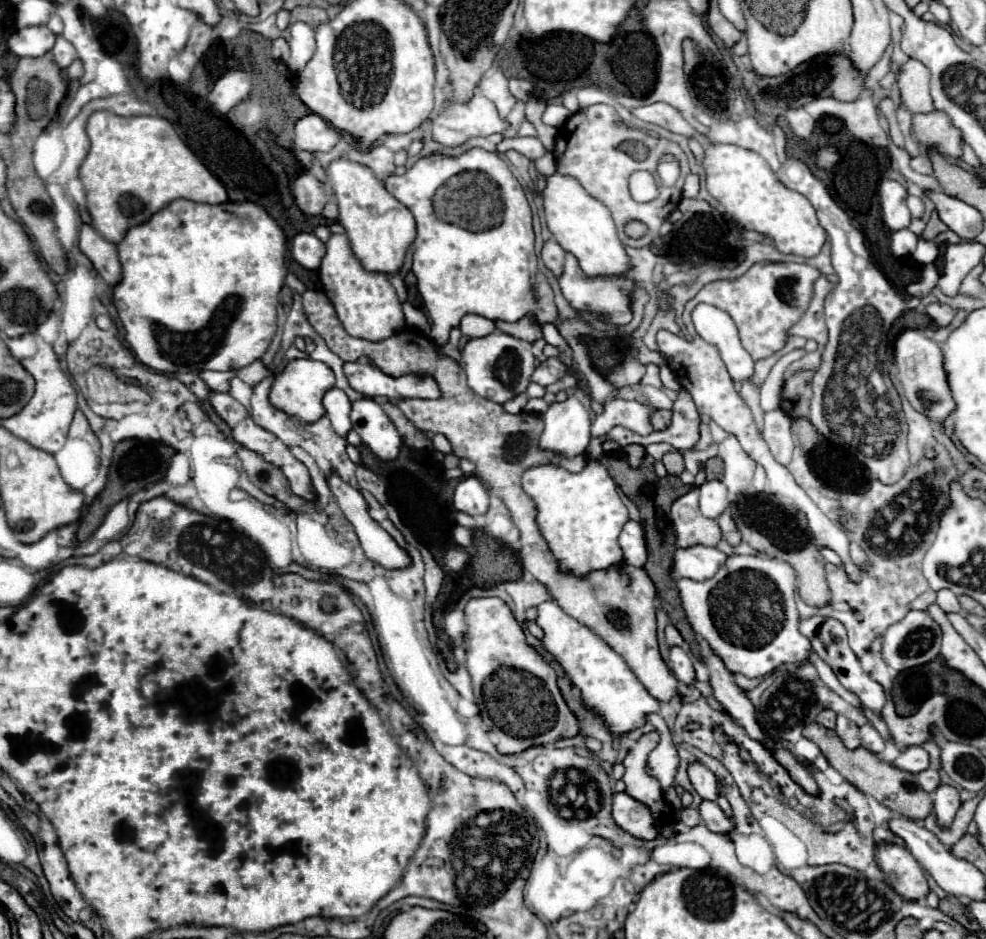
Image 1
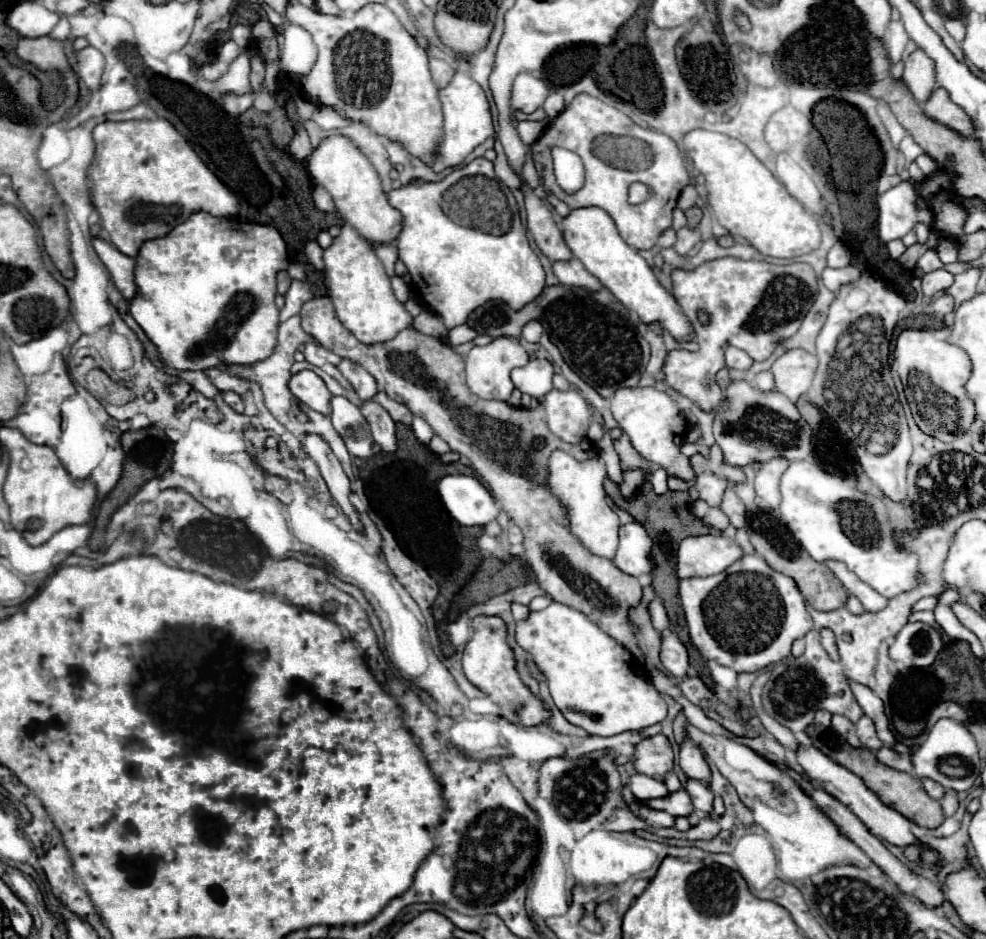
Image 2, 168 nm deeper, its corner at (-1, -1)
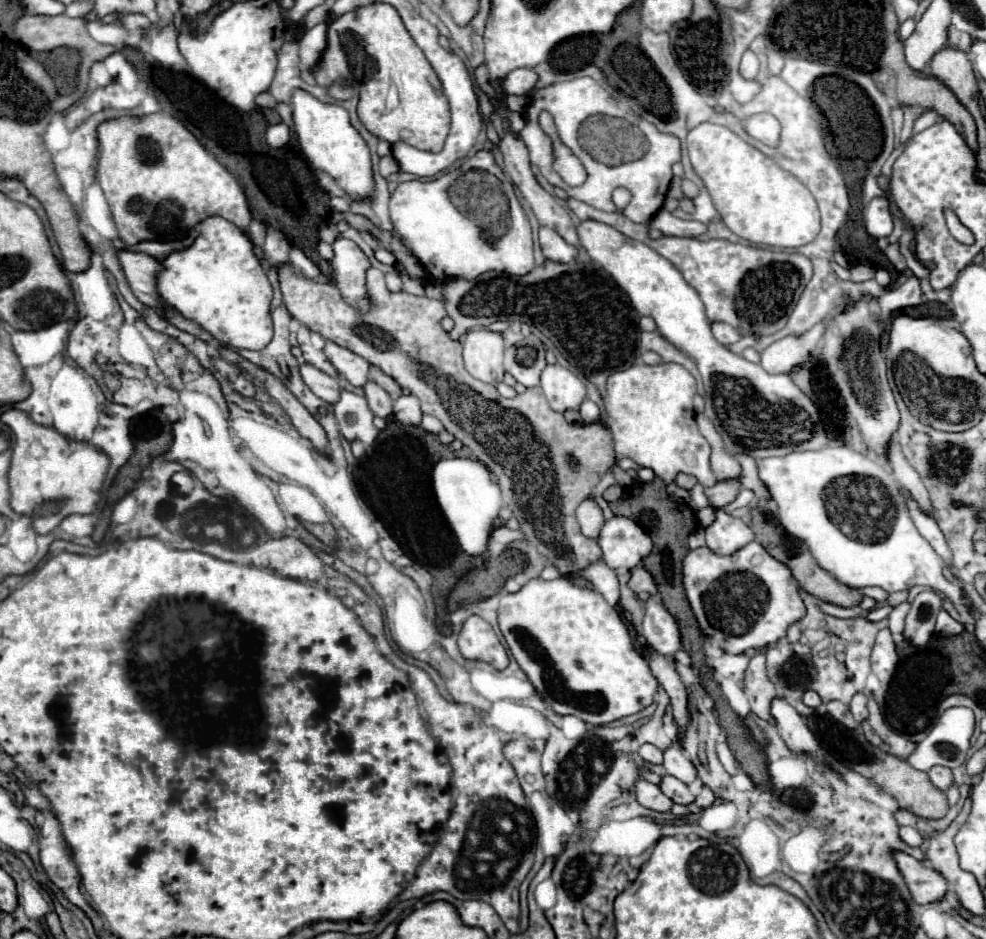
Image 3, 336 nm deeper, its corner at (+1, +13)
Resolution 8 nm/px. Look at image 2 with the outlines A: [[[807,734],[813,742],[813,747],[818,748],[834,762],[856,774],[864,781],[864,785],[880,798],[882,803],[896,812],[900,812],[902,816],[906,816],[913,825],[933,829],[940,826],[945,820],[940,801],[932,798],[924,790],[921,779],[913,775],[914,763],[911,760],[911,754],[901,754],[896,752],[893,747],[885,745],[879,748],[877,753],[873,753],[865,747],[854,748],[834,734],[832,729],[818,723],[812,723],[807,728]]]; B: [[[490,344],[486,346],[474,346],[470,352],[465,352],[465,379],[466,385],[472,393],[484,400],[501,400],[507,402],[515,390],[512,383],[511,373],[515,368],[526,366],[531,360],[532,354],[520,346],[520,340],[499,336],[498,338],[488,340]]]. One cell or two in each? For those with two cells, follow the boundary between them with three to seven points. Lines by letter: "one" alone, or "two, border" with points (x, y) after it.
A: two, border (875, 753), (875, 756), (886, 765), (912, 773)
B: one

